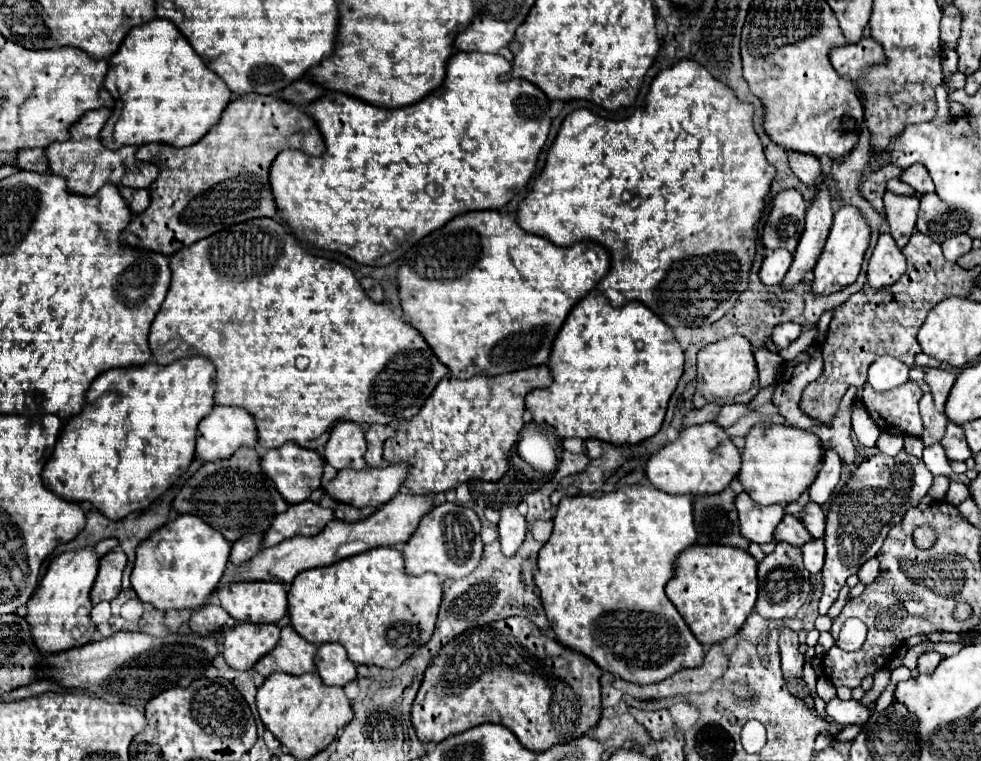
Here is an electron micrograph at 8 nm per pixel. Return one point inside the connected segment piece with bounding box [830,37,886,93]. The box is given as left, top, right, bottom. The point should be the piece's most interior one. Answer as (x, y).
(851, 61)

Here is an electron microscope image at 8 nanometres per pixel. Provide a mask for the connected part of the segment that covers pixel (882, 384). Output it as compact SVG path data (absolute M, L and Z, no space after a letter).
M882 355L878 357L868 371L868 383L878 391L886 393L890 389L896 389L904 383L908 383L908 365L900 363L896 357Z

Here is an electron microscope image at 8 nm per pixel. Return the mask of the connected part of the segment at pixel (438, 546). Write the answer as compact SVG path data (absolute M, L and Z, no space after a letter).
M442 503L434 507L428 515L422 517L416 533L402 549L406 561L406 573L422 575L432 571L440 577L450 577L450 579L460 579L472 573L480 563L482 549L484 549L480 531L482 531L480 519L472 509L460 503Z

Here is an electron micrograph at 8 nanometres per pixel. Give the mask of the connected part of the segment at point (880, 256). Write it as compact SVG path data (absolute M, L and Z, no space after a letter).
M882 233L868 263L868 285L876 289L888 287L904 275L904 269L906 259L902 251L896 247L890 233Z

